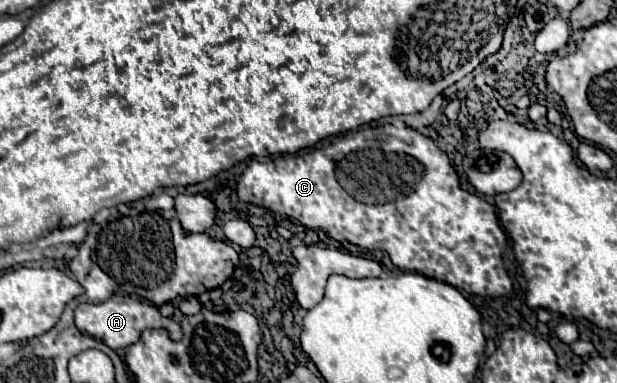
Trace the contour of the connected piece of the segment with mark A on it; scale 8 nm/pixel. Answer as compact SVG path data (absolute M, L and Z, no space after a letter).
M113 295L105 303L99 303L99 305L83 303L83 305L79 305L75 309L75 325L77 325L77 329L81 333L87 333L87 335L103 341L111 349L125 349L125 347L133 345L135 341L139 341L139 335L141 335L143 329L147 329L147 327L169 327L169 320L173 319L163 317L155 305L149 305L149 303L139 301L139 299L133 299L133 297L123 297L123 295Z

